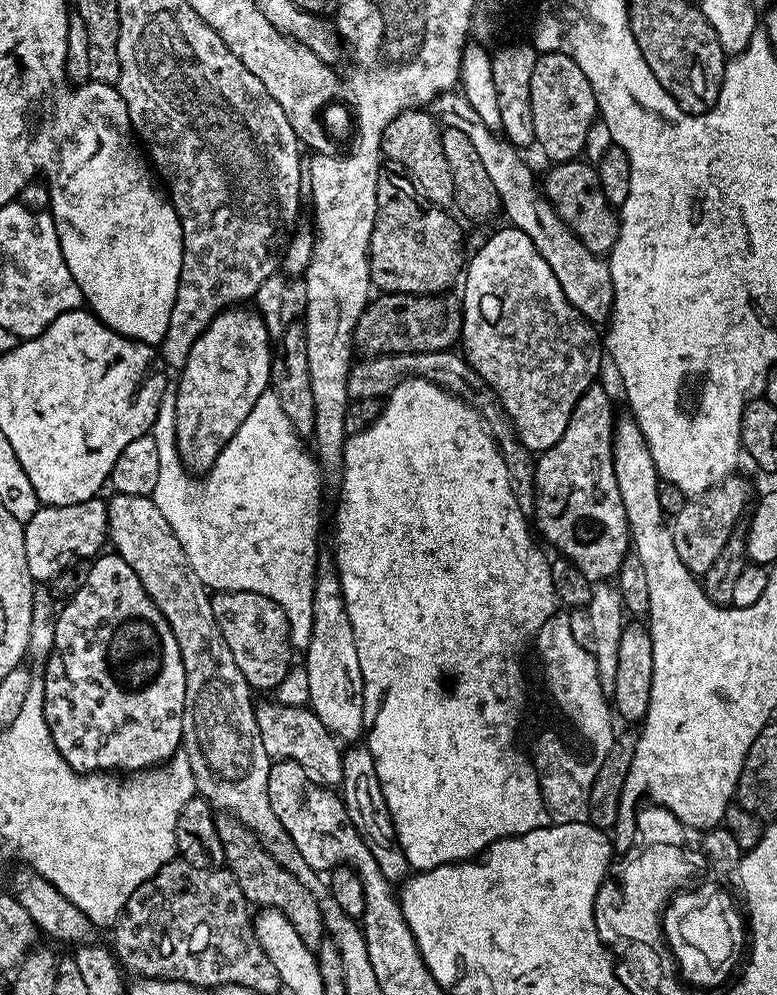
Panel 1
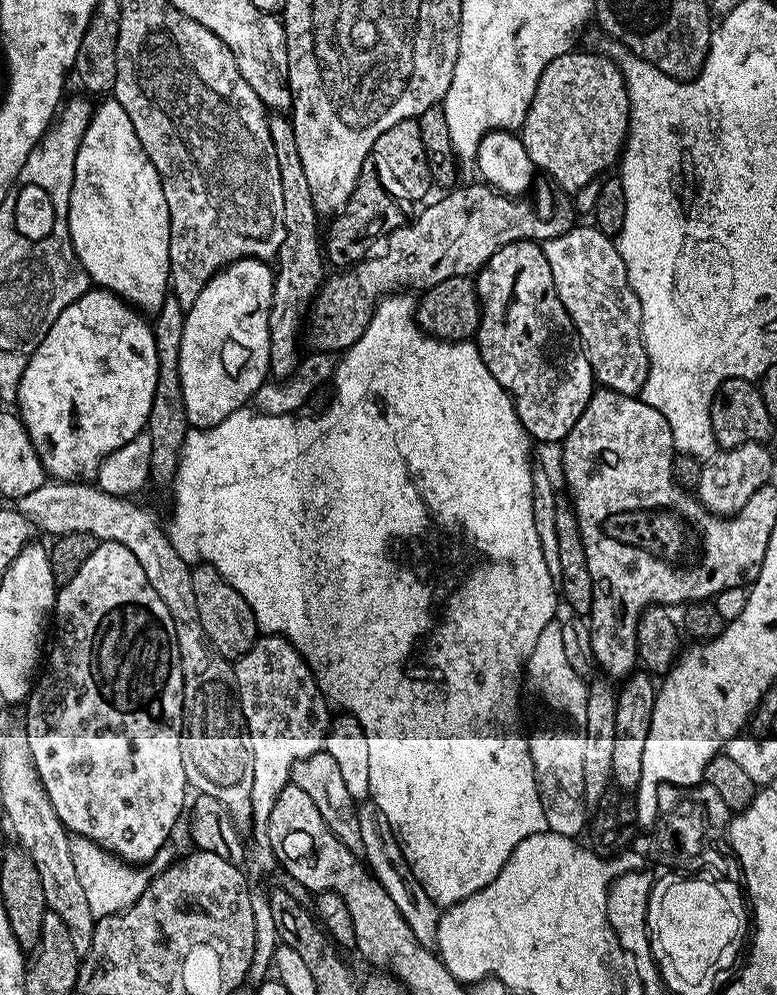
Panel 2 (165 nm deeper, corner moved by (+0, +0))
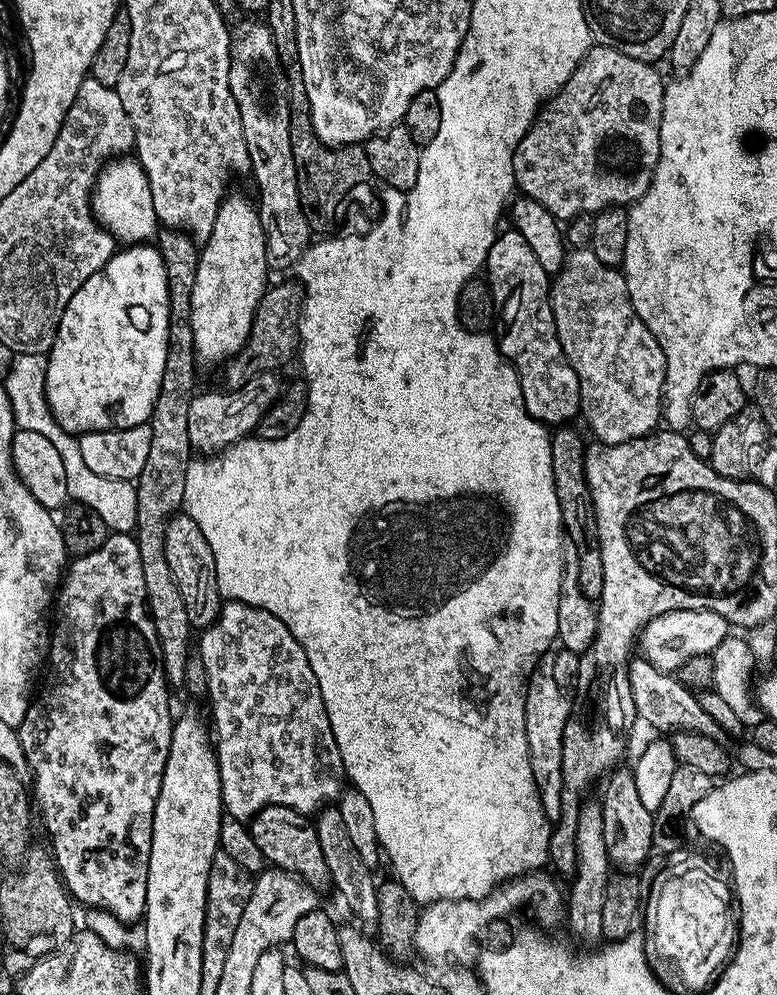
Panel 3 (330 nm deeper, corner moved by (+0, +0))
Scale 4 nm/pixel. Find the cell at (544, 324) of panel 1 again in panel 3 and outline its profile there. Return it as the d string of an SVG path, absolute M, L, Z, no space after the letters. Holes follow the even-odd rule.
M501 231L497 235L494 246L488 251L486 279L499 301L498 331L494 339L500 353L512 363L518 374L526 410L545 426L564 426L577 419L580 410L578 374L574 374L574 366L570 366L558 338L550 276L518 231Z

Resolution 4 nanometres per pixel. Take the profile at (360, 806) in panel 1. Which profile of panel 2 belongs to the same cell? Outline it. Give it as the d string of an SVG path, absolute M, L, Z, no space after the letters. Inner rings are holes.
M364 806L359 809L359 816L362 843L365 847L362 859L368 871L384 887L386 894L390 894L394 906L398 906L398 910L401 911L402 918L406 918L406 926L410 926L410 930L414 930L414 938L418 938L420 944L435 945L441 909L432 901L430 894L426 894L426 890L422 890L418 878L414 878L414 874L400 849L400 842L392 832L386 814L382 814L374 806Z

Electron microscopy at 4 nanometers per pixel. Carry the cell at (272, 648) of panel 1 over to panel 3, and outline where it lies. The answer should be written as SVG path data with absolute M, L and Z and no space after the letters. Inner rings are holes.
M187 514L173 516L168 529L164 531L166 542L166 562L170 562L170 570L174 574L174 582L182 590L182 602L186 602L186 614L190 618L193 629L203 630L216 623L222 607L222 597L216 590L216 567L214 554L210 550L210 542L206 542L206 534L198 530L198 522Z

